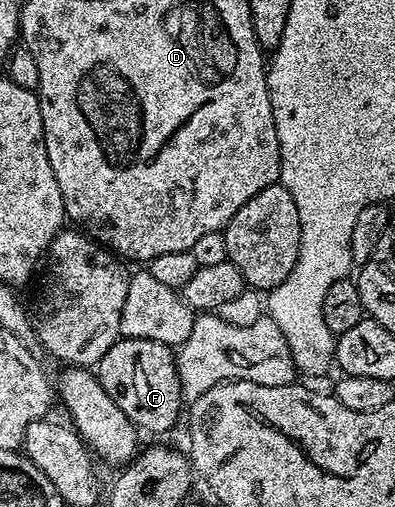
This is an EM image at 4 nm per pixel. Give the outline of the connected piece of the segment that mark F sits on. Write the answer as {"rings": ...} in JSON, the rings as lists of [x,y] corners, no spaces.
{"rings":[[[122,337],[98,361],[96,376],[116,407],[120,407],[139,430],[166,433],[177,423],[181,413],[183,416],[182,380],[178,374],[176,353],[171,346],[152,339]]]}

